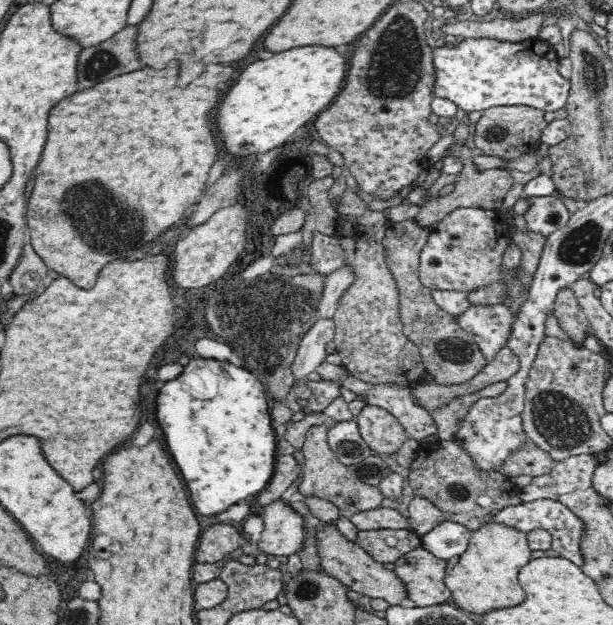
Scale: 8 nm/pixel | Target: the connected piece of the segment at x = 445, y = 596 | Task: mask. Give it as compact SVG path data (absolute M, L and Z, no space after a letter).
M421 546L393 563L393 571L405 585L408 605L423 607L452 602L452 592L444 583L446 560Z

